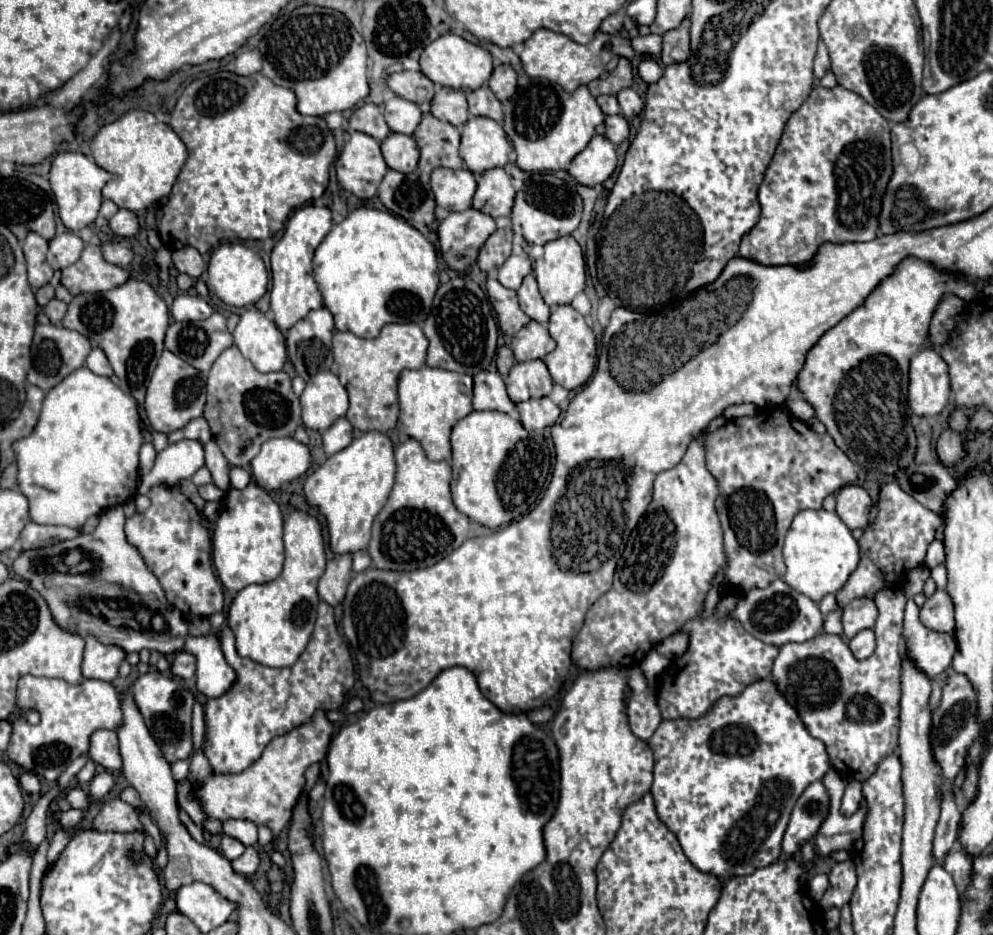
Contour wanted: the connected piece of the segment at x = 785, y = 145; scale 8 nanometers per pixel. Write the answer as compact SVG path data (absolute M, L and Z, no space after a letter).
M836 86L832 90L828 88L814 88L812 94L808 96L808 100L802 104L800 110L796 110L786 128L784 128L784 134L782 134L782 140L776 148L776 154L764 174L764 182L760 186L760 192L758 192L758 200L760 200L760 206L762 206L762 214L760 214L760 220L758 224L742 238L742 246L740 246L740 256L746 258L746 260L754 260L758 264L774 264L774 266L796 266L796 268L808 268L812 266L814 262L814 256L818 252L818 248L824 244L824 242L832 242L832 244L844 244L844 242L868 242L868 240L874 240L876 238L876 232L880 228L880 222L878 222L878 216L880 216L880 210L882 210L882 196L886 192L886 186L892 178L892 172L894 172L894 166L892 166L892 142L890 142L890 122L886 118L882 118L878 114L878 110L874 110L874 106L870 106L862 96L842 88L842 86Z

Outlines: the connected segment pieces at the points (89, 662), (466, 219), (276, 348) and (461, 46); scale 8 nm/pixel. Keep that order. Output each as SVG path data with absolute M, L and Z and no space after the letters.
M86 636L82 676L112 682L118 676L118 666L124 660L124 656L126 654L122 648L106 646L100 644L94 636Z
M474 208L450 212L438 228L444 262L456 272L468 272L476 264L474 258L478 256L478 246L482 246L494 230L494 218Z
M246 310L234 330L234 344L258 372L278 372L286 362L286 342L278 326L260 310Z
M444 34L438 40L434 40L432 44L428 44L424 48L424 52L420 54L420 70L434 84L470 92L488 82L488 78L492 74L492 54L488 50L484 50L482 46L464 40L458 34Z

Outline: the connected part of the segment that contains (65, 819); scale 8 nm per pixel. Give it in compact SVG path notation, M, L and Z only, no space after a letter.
M70 808L68 812L62 812L62 814L60 814L60 820L58 820L58 822L60 822L60 828L62 828L62 830L72 830L72 828L76 828L82 820L84 820L84 812Z

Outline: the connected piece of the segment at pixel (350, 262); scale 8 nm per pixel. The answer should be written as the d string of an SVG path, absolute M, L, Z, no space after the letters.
M369 206L334 224L314 252L314 280L340 332L376 338L390 322L424 322L438 290L436 250L414 226Z

